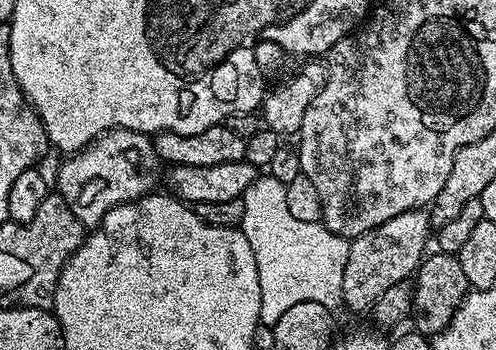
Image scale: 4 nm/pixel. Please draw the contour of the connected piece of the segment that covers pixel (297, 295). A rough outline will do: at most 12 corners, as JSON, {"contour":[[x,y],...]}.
{"contour":[[258,176],[240,230],[259,271],[261,324],[295,303],[342,304],[350,242],[287,211]]}

